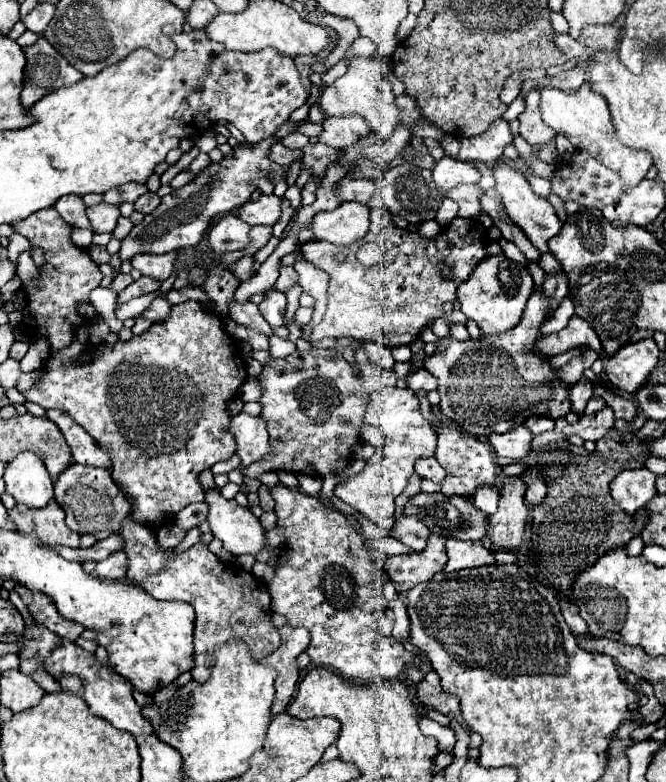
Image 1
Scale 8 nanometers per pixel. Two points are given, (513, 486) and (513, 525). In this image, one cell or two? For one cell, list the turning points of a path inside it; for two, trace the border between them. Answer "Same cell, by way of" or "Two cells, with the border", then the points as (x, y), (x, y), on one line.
Same cell, by way of (511, 506)

